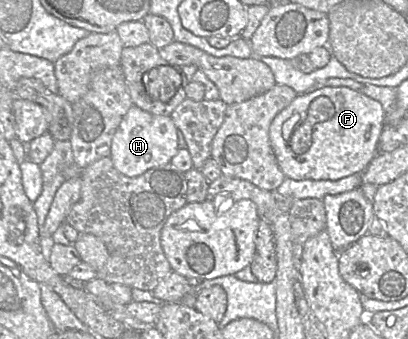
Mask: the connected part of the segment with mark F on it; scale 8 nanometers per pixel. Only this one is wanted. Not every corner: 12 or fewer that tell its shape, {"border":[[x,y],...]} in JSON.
{"border":[[347,87],[297,95],[272,120],[293,180],[339,180],[377,154],[386,113]]}

